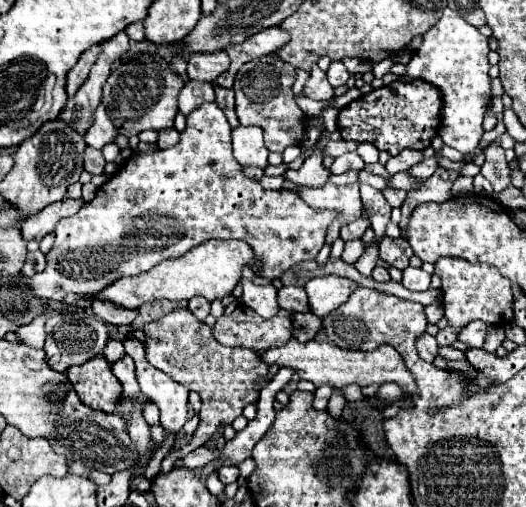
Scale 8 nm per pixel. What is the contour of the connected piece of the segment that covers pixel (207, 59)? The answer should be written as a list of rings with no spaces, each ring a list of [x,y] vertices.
[[[225,51],[193,53],[187,59],[187,75],[189,75],[189,79],[213,83],[221,73],[227,71],[227,65],[229,65],[229,61],[227,61]]]

